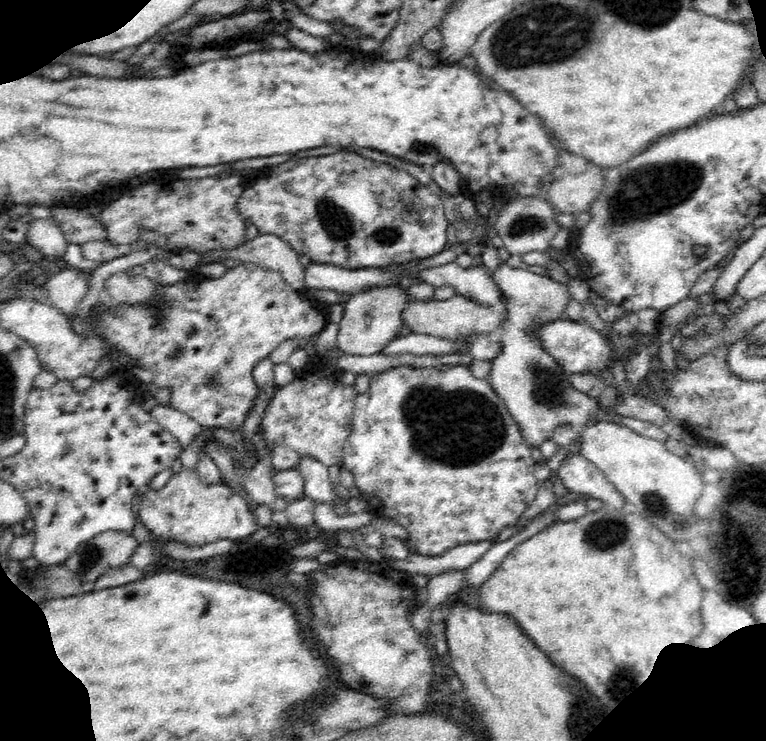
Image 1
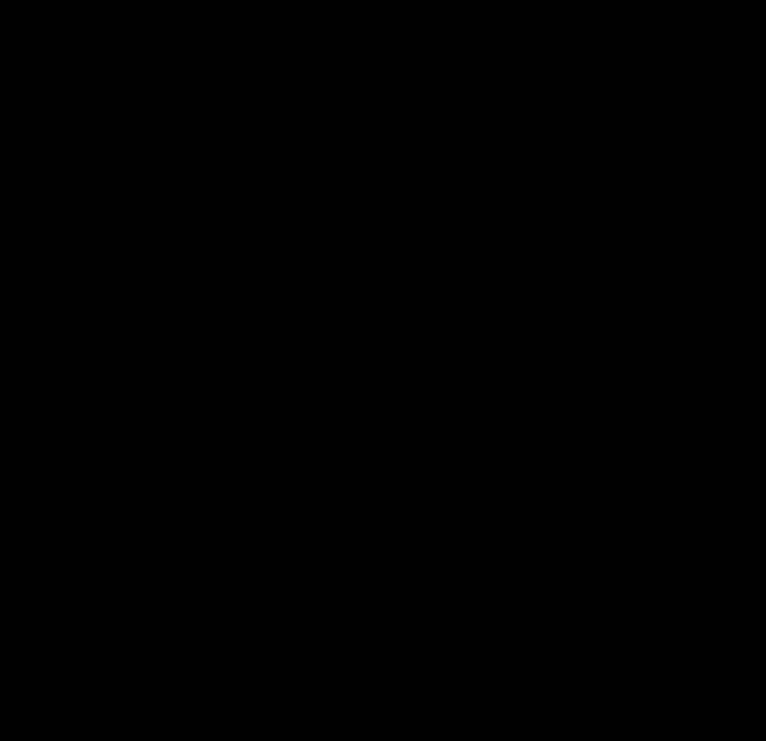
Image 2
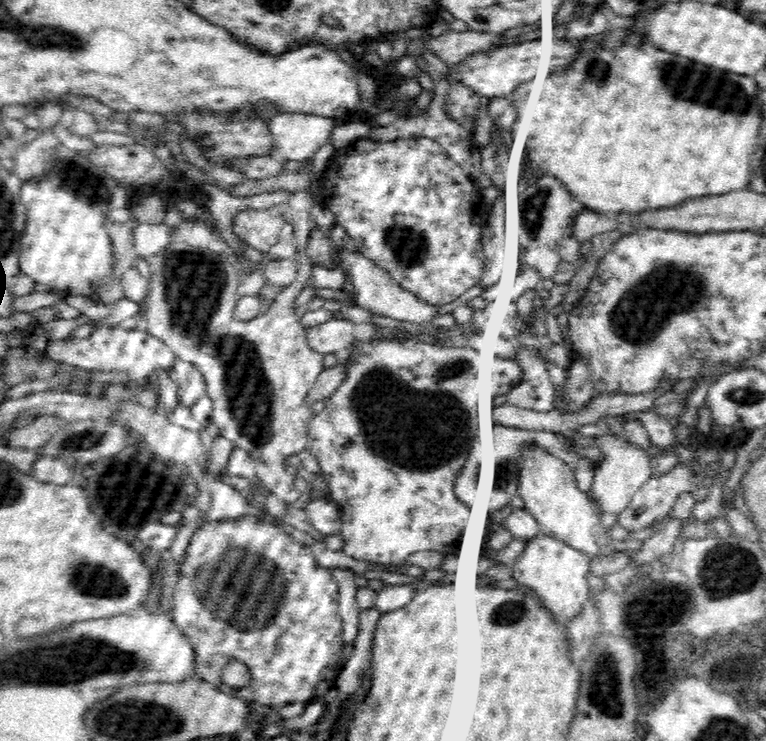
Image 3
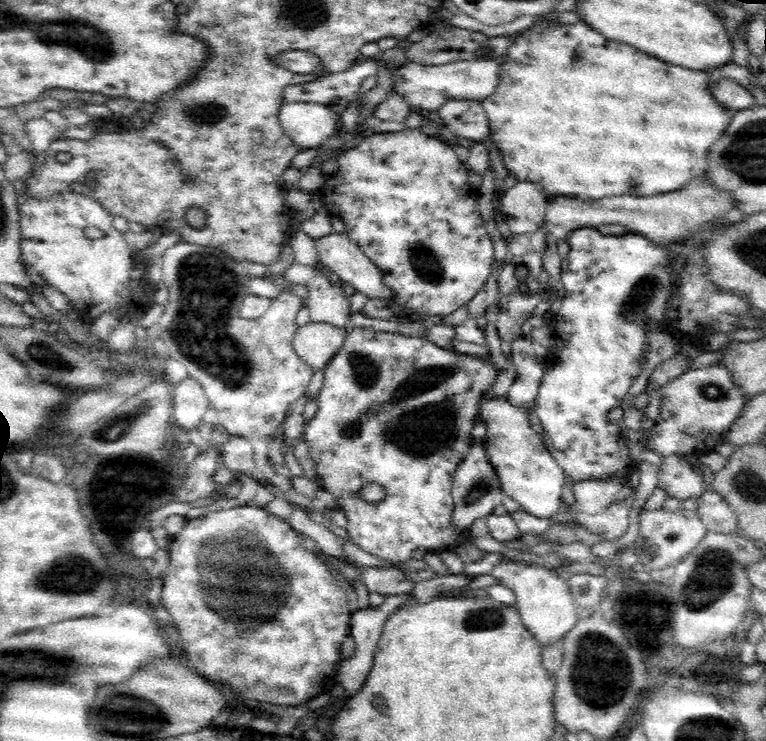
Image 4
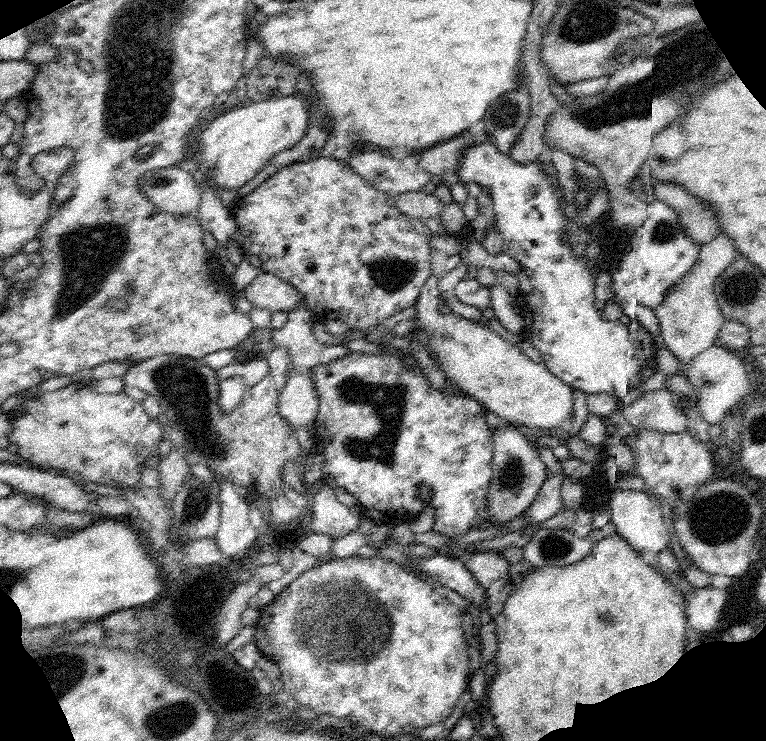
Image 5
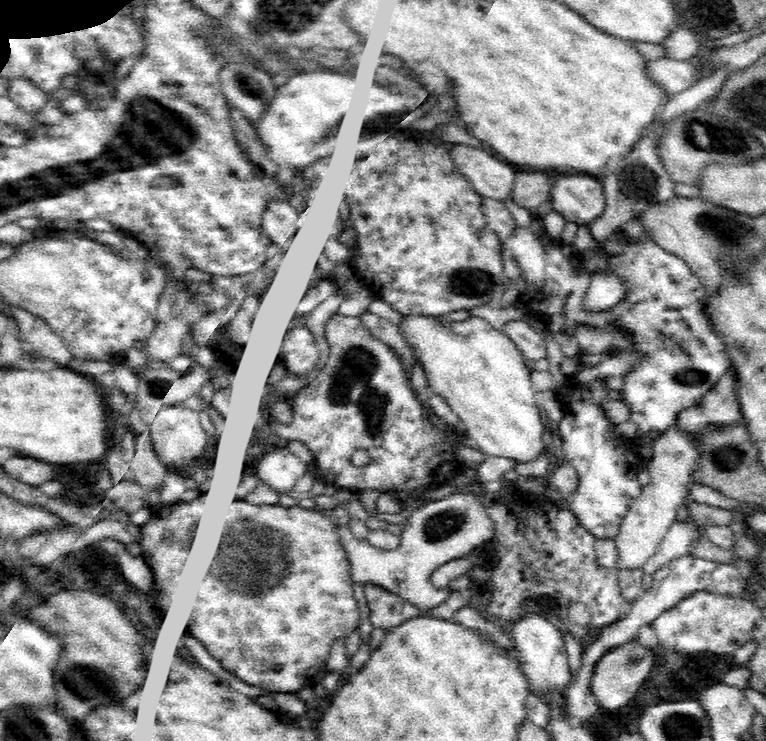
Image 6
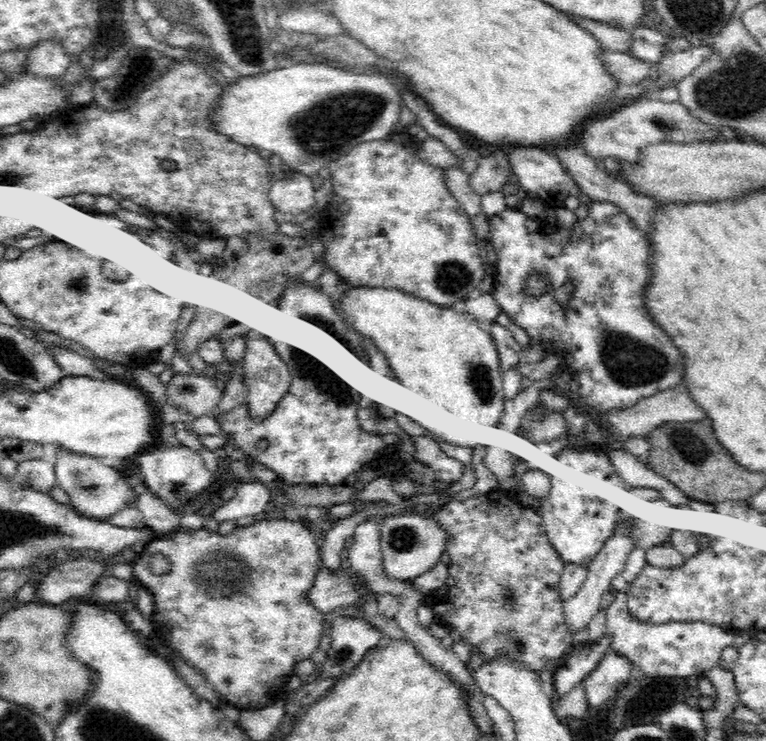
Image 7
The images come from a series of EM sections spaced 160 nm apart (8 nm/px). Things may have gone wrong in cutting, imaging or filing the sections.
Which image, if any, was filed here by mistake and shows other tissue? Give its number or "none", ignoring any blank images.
none

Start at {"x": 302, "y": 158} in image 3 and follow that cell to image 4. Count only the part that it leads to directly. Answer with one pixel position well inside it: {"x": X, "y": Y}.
{"x": 310, "y": 125}

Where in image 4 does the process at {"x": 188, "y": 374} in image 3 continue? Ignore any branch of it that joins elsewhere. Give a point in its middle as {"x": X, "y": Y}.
{"x": 190, "y": 402}

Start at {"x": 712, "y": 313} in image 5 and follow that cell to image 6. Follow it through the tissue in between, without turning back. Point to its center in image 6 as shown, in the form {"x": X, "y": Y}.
{"x": 676, "y": 458}

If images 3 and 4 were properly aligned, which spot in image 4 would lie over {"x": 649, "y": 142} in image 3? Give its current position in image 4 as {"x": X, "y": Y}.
{"x": 641, "y": 141}

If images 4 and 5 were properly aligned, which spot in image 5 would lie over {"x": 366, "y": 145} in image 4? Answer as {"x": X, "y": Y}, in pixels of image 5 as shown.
{"x": 261, "y": 189}

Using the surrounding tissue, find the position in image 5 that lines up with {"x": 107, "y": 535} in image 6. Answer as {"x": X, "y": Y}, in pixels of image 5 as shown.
{"x": 220, "y": 665}

